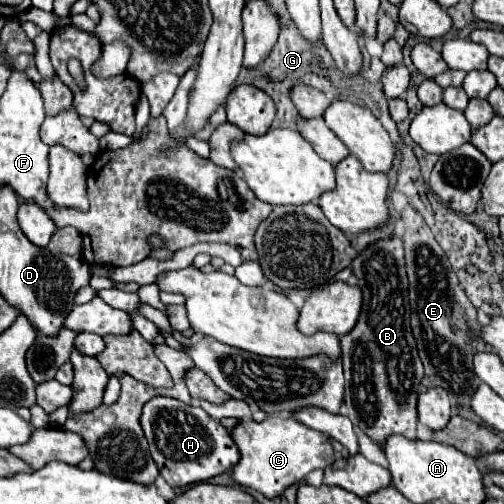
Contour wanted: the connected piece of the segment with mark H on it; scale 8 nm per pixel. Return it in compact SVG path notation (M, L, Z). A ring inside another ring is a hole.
M154 396L144 404L140 424L160 474L174 488L214 478L240 460L230 432L212 416L208 416L200 406L184 404L168 396Z

